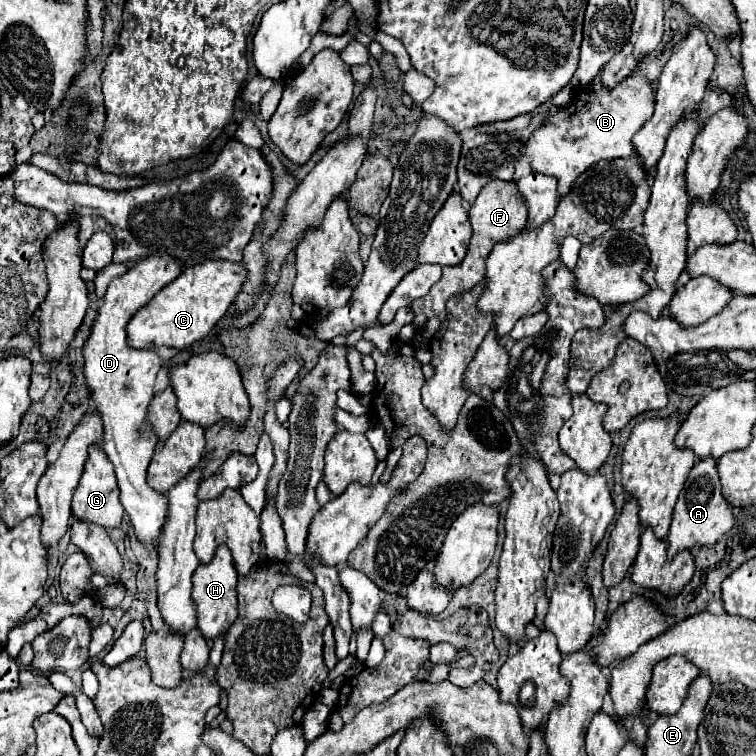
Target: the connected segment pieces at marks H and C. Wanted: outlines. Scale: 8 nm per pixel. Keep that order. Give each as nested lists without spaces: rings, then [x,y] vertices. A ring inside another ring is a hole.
[[[220,546],[216,550],[216,556],[208,566],[200,566],[198,572],[192,576],[192,600],[196,606],[196,618],[198,618],[198,630],[202,636],[208,640],[212,646],[212,640],[226,634],[226,630],[234,624],[236,620],[236,584],[238,584],[238,574],[232,564],[232,554],[226,546]]]
[[[208,260],[186,268],[176,280],[166,284],[146,306],[142,306],[128,322],[126,336],[130,348],[160,348],[168,346],[174,350],[184,350],[212,334],[216,324],[228,312],[236,298],[238,288],[242,288],[244,268],[236,262]]]

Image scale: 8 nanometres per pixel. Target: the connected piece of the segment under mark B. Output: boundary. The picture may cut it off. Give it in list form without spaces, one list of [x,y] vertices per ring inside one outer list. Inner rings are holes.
[[[630,76],[618,88],[598,88],[598,78],[590,88],[576,90],[568,108],[560,108],[554,116],[548,116],[544,126],[538,128],[526,142],[526,156],[532,160],[532,168],[542,174],[556,176],[558,196],[566,196],[576,178],[594,166],[598,160],[630,158],[634,156],[632,136],[654,112],[654,88],[642,76]]]

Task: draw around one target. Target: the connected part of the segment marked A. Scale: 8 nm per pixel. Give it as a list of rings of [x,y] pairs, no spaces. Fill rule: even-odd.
[[[700,460],[688,474],[684,490],[678,496],[670,532],[668,532],[668,556],[670,560],[682,550],[694,550],[696,546],[716,544],[734,526],[734,516],[730,504],[722,500],[722,488],[716,472],[716,460]]]

